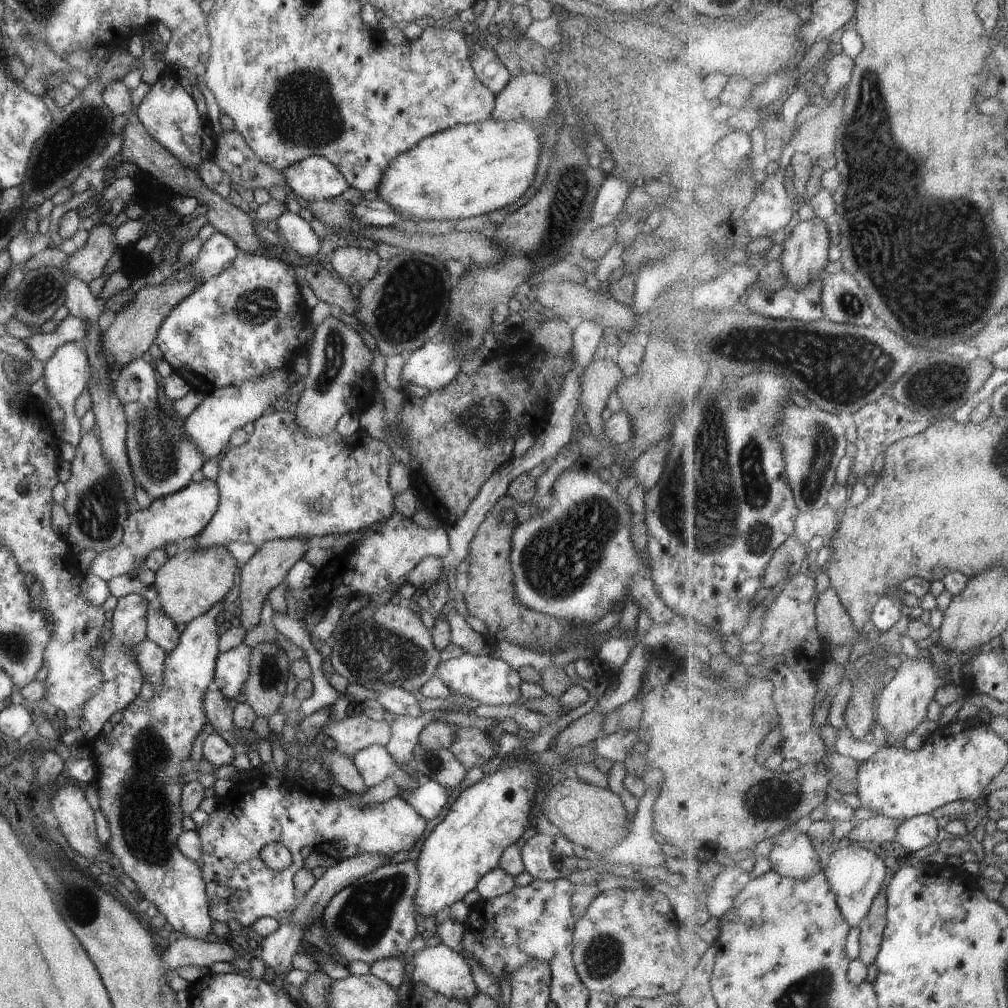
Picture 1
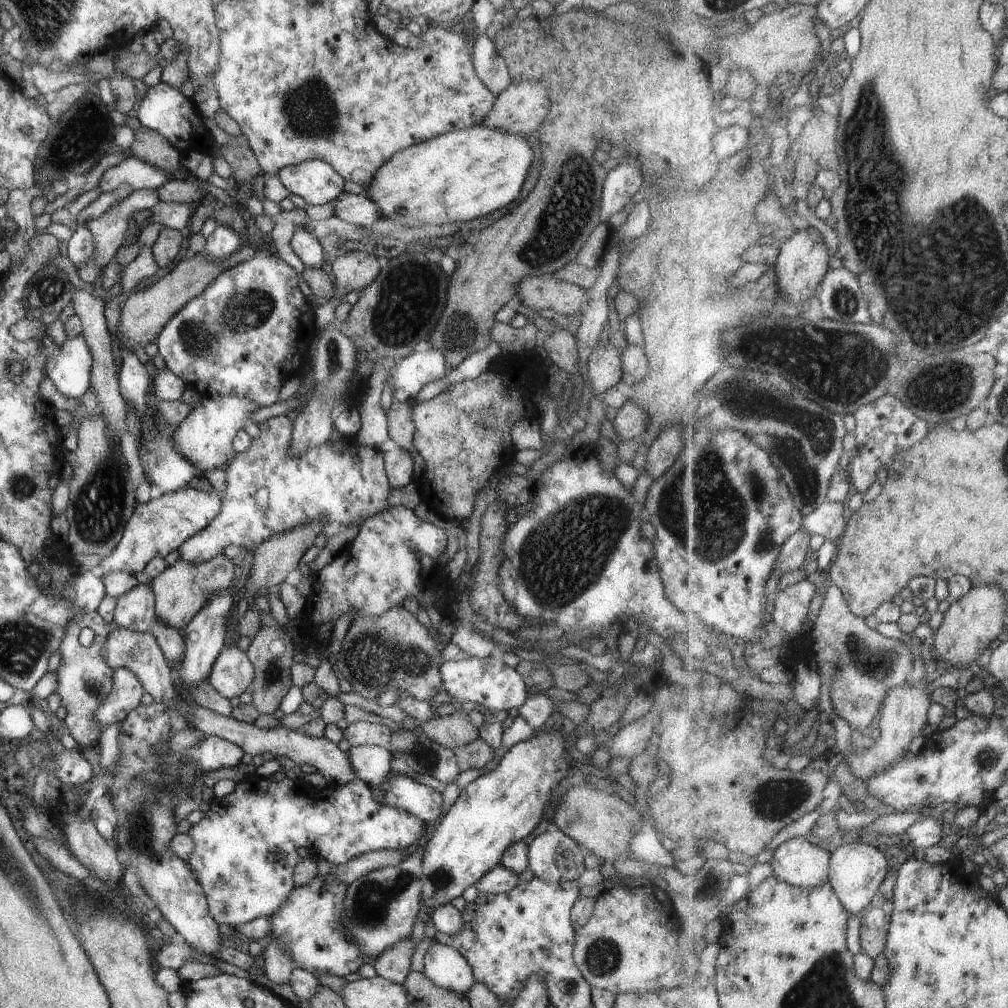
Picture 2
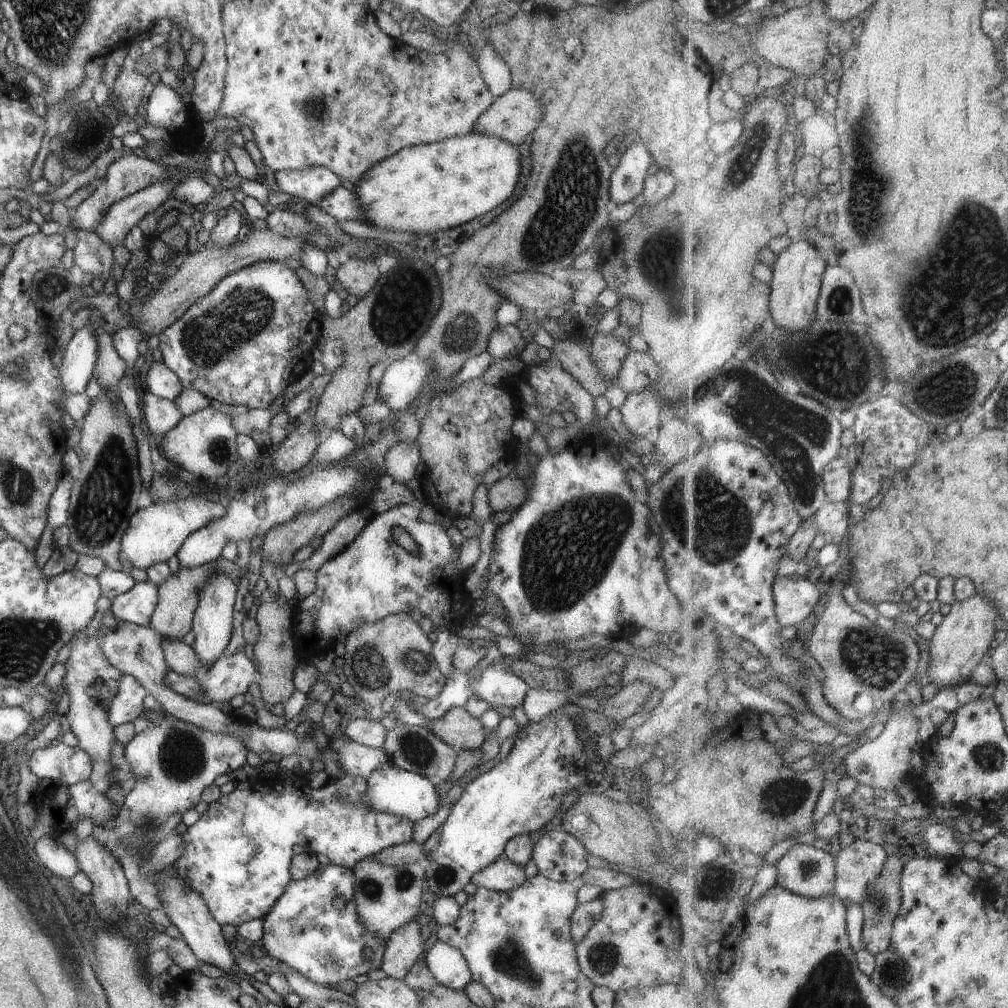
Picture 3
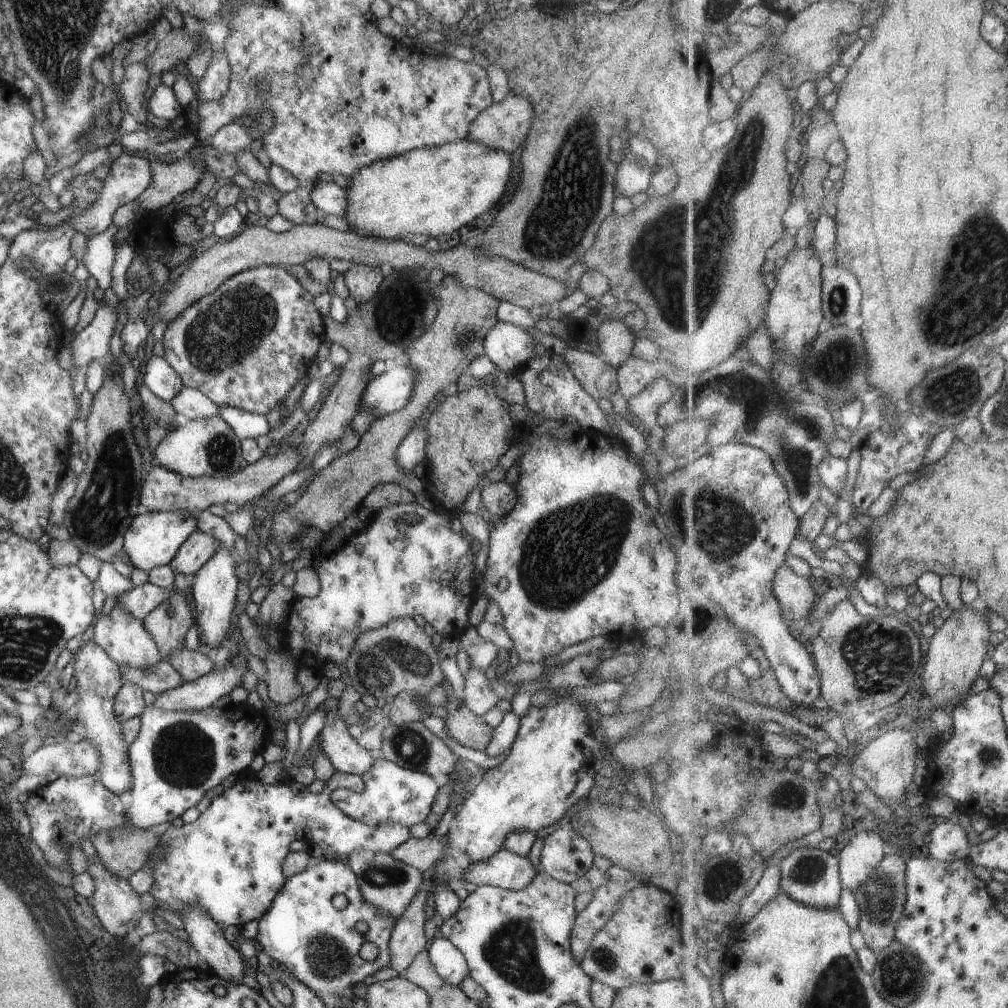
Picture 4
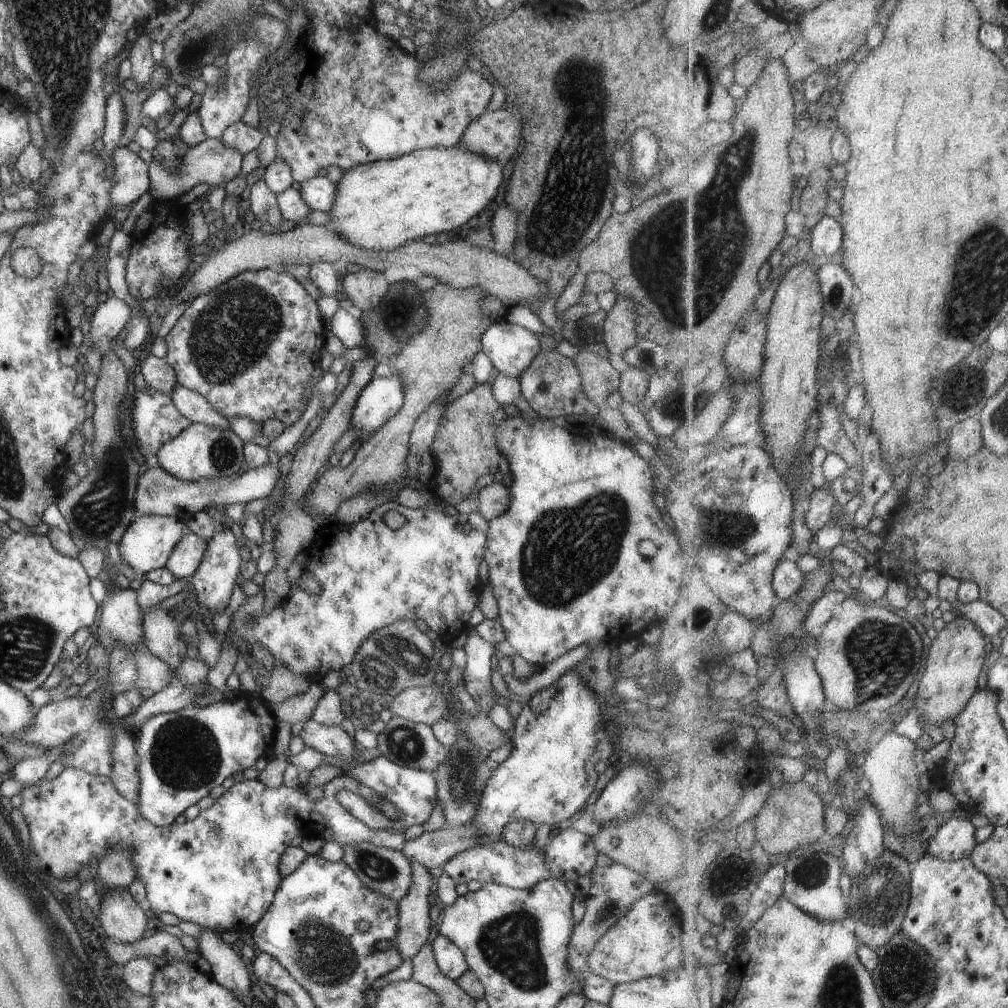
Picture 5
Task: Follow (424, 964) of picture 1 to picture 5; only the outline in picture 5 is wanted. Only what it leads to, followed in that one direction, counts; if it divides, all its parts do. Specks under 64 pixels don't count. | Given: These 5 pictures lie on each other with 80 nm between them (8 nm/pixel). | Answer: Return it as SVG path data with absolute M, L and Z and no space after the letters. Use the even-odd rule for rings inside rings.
M436 936L429 946L440 974L446 978L456 981L467 970L463 952L447 938Z

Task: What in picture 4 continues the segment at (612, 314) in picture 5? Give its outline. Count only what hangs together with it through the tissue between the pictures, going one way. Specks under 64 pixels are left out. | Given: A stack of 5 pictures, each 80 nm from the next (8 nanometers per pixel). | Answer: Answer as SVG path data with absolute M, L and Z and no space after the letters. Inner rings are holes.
M608 317L596 335L599 350L611 368L618 368L629 356L636 342L632 332L620 318Z

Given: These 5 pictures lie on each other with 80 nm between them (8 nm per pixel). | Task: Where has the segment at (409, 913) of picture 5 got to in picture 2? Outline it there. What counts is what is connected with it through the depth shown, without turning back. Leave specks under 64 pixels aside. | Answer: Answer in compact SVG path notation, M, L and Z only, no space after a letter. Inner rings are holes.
M409 937L394 942L371 962L376 974L401 985L410 971L409 960L413 948Z

